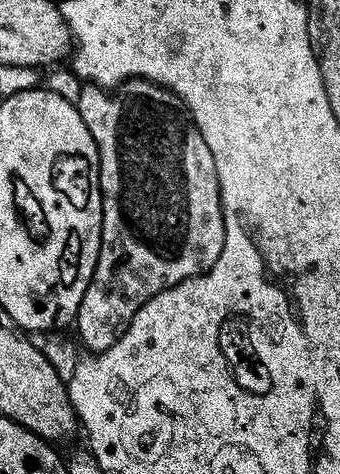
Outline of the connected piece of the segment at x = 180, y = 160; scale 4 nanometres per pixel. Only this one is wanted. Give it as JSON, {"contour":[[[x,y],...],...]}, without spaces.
{"contour":[[[132,78],[126,81],[125,86],[116,87],[114,90],[100,88],[98,86],[83,86],[77,99],[77,107],[81,114],[81,122],[93,134],[93,142],[97,146],[99,155],[99,189],[103,195],[103,221],[101,222],[101,246],[97,254],[97,266],[93,270],[93,278],[81,298],[81,306],[77,310],[73,321],[73,328],[79,331],[77,340],[88,353],[94,354],[109,350],[121,334],[129,326],[133,314],[149,298],[153,298],[157,293],[163,292],[166,288],[177,286],[194,276],[200,276],[203,272],[208,272],[221,258],[221,246],[225,246],[225,222],[223,221],[223,207],[221,207],[221,198],[219,197],[219,183],[217,182],[217,166],[213,162],[213,154],[209,154],[209,146],[205,146],[203,135],[195,129],[194,123],[186,122],[182,124],[179,121],[179,112],[181,113],[181,101],[175,93],[168,91],[167,88],[153,86],[151,81],[142,78]]]}

